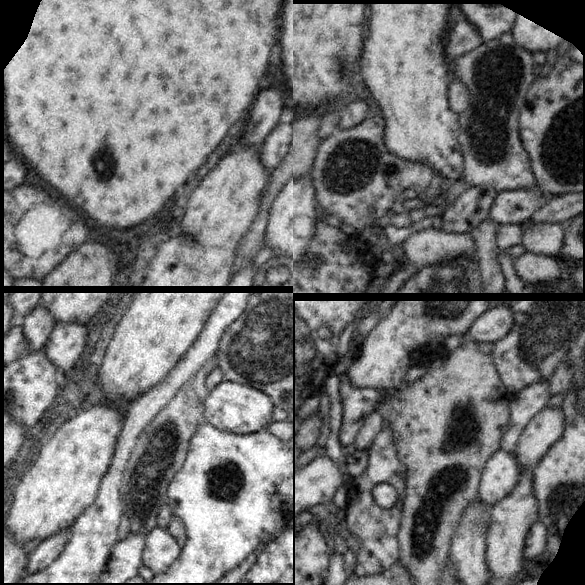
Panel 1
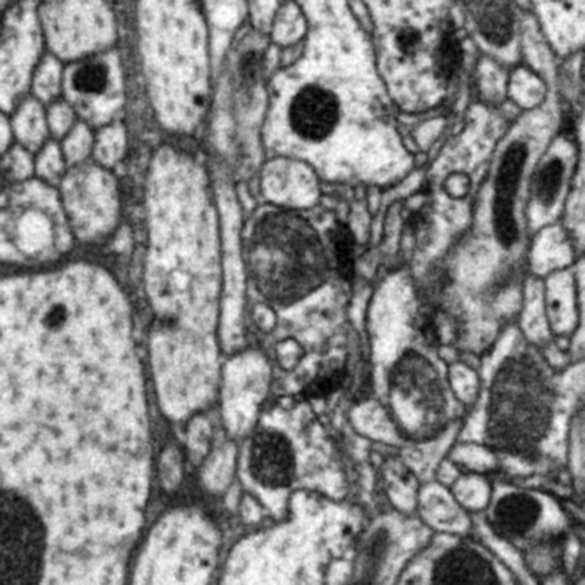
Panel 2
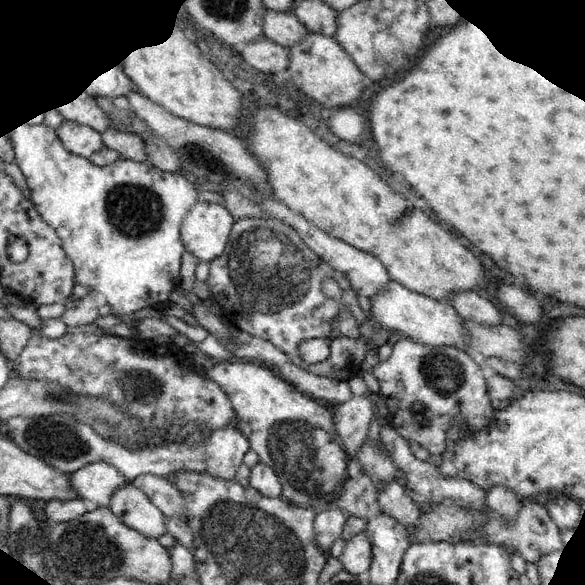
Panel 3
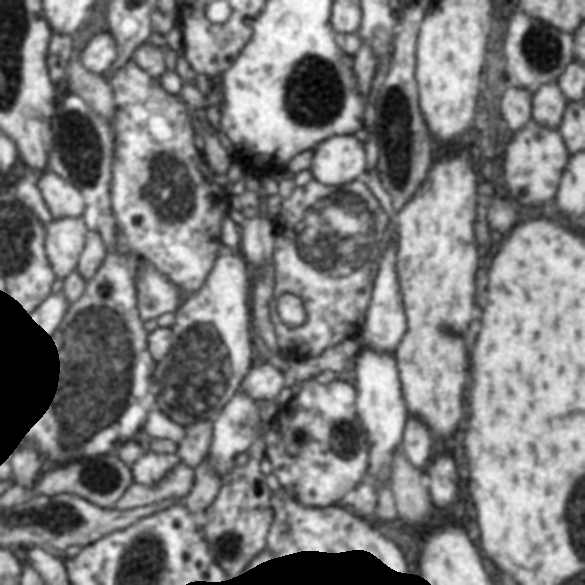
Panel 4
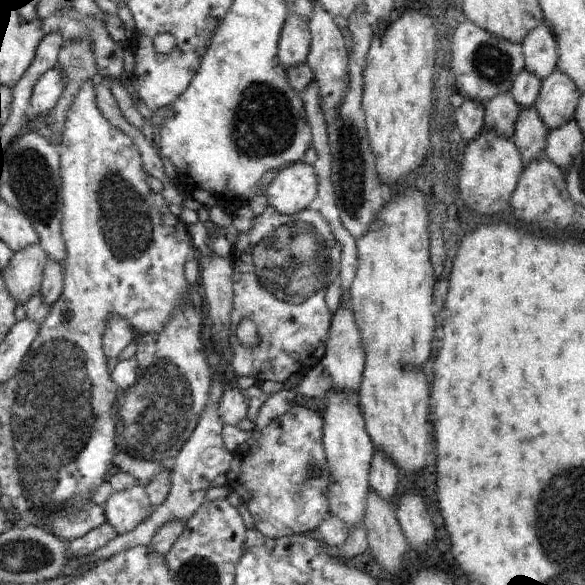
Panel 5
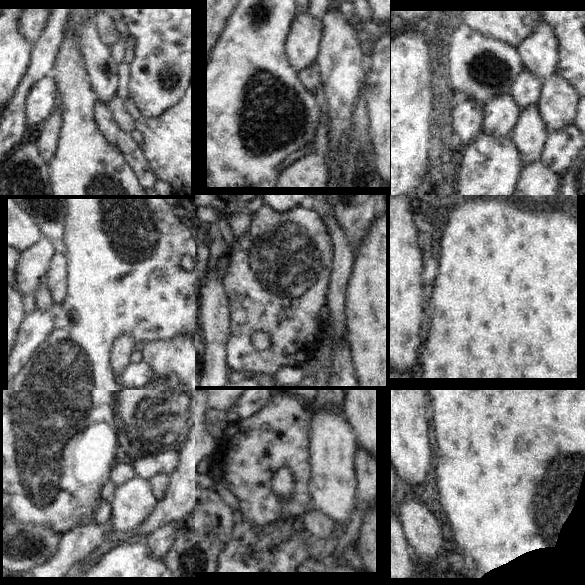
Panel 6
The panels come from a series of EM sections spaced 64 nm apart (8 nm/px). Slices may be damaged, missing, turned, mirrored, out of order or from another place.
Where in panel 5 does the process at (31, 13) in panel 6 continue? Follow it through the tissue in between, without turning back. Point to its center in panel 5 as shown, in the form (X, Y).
(64, 6)

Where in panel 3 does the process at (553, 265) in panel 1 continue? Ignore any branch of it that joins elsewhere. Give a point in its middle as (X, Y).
(329, 523)

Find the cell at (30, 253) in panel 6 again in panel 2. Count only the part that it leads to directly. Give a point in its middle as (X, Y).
(559, 289)

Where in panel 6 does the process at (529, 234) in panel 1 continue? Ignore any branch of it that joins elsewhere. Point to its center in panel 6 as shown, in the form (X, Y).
(134, 501)

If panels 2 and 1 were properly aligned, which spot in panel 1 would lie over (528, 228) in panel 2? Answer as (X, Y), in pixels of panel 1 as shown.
(468, 492)

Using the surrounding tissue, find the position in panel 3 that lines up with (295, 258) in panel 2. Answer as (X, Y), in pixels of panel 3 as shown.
(262, 276)

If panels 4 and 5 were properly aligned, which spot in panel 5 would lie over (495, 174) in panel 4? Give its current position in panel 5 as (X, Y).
(451, 193)

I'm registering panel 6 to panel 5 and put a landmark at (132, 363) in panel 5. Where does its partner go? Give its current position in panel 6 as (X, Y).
(140, 367)

